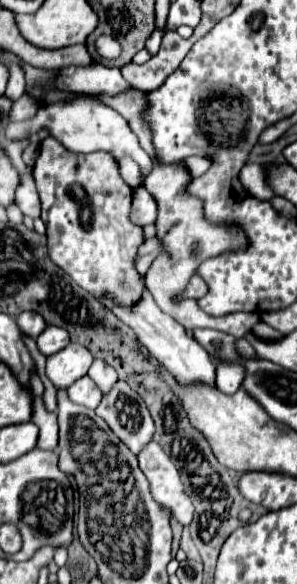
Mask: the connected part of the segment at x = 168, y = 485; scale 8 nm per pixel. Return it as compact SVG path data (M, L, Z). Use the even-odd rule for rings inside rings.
M150 442L140 454L138 454L140 470L146 474L150 482L150 492L154 500L170 512L172 518L176 518L182 526L188 526L192 522L194 506L184 492L184 484L180 480L180 472L170 462L166 452L156 444Z

